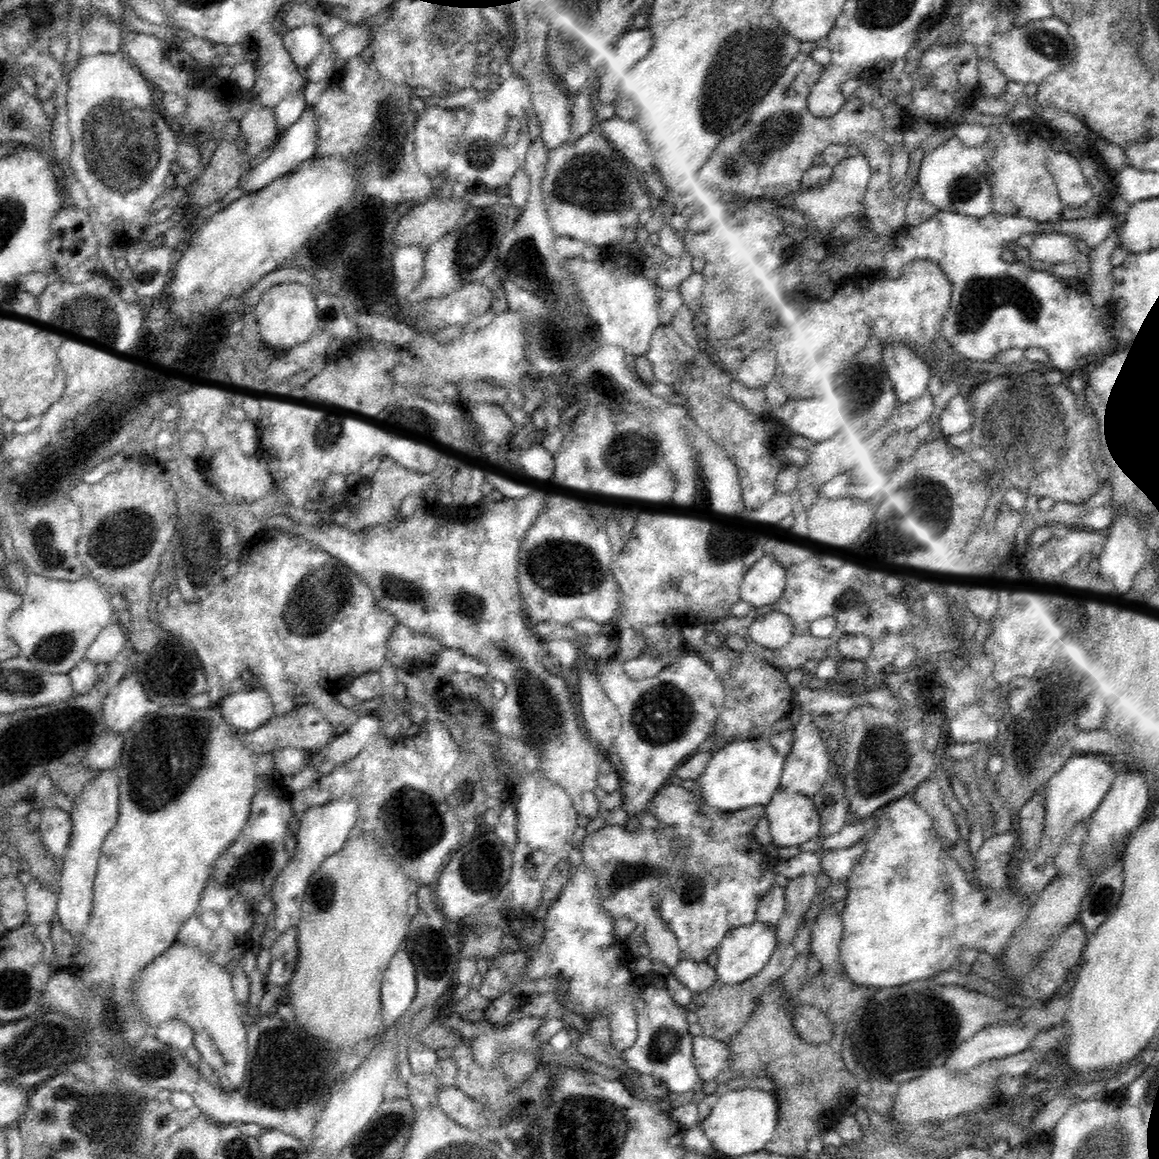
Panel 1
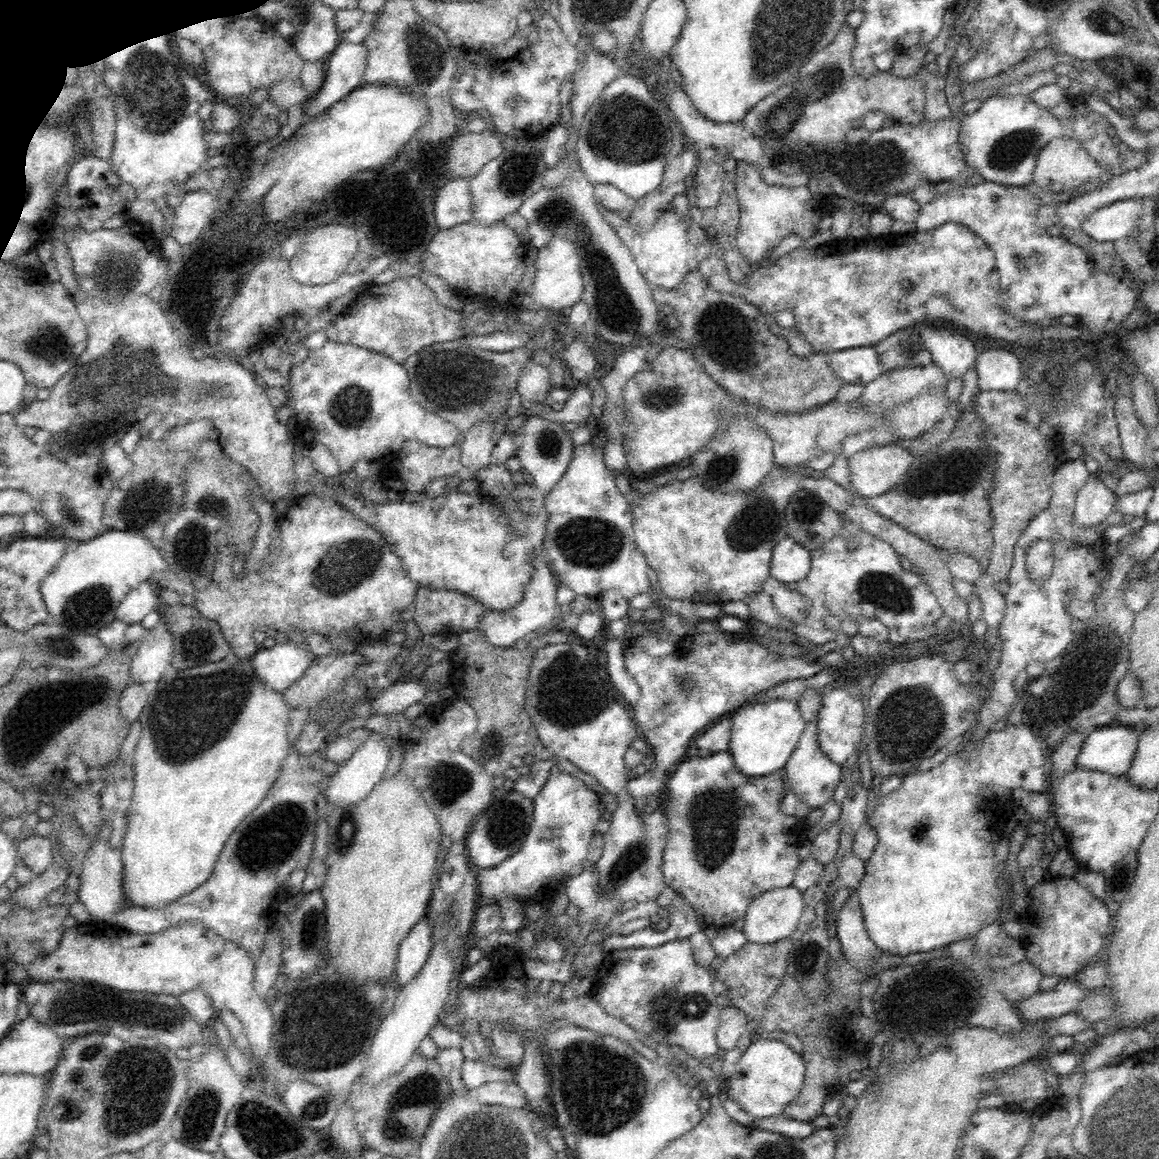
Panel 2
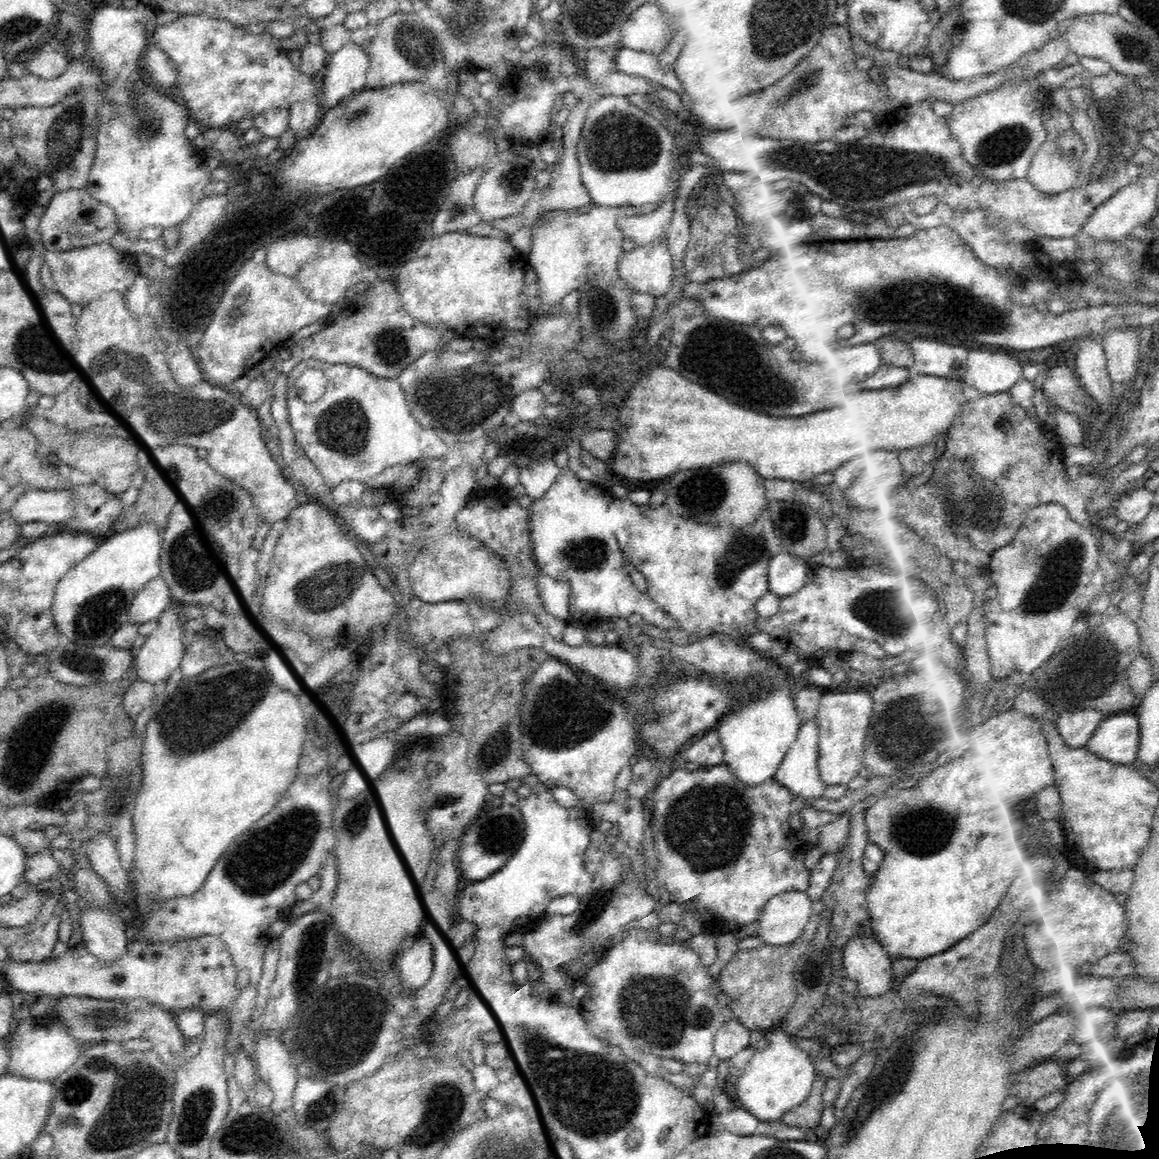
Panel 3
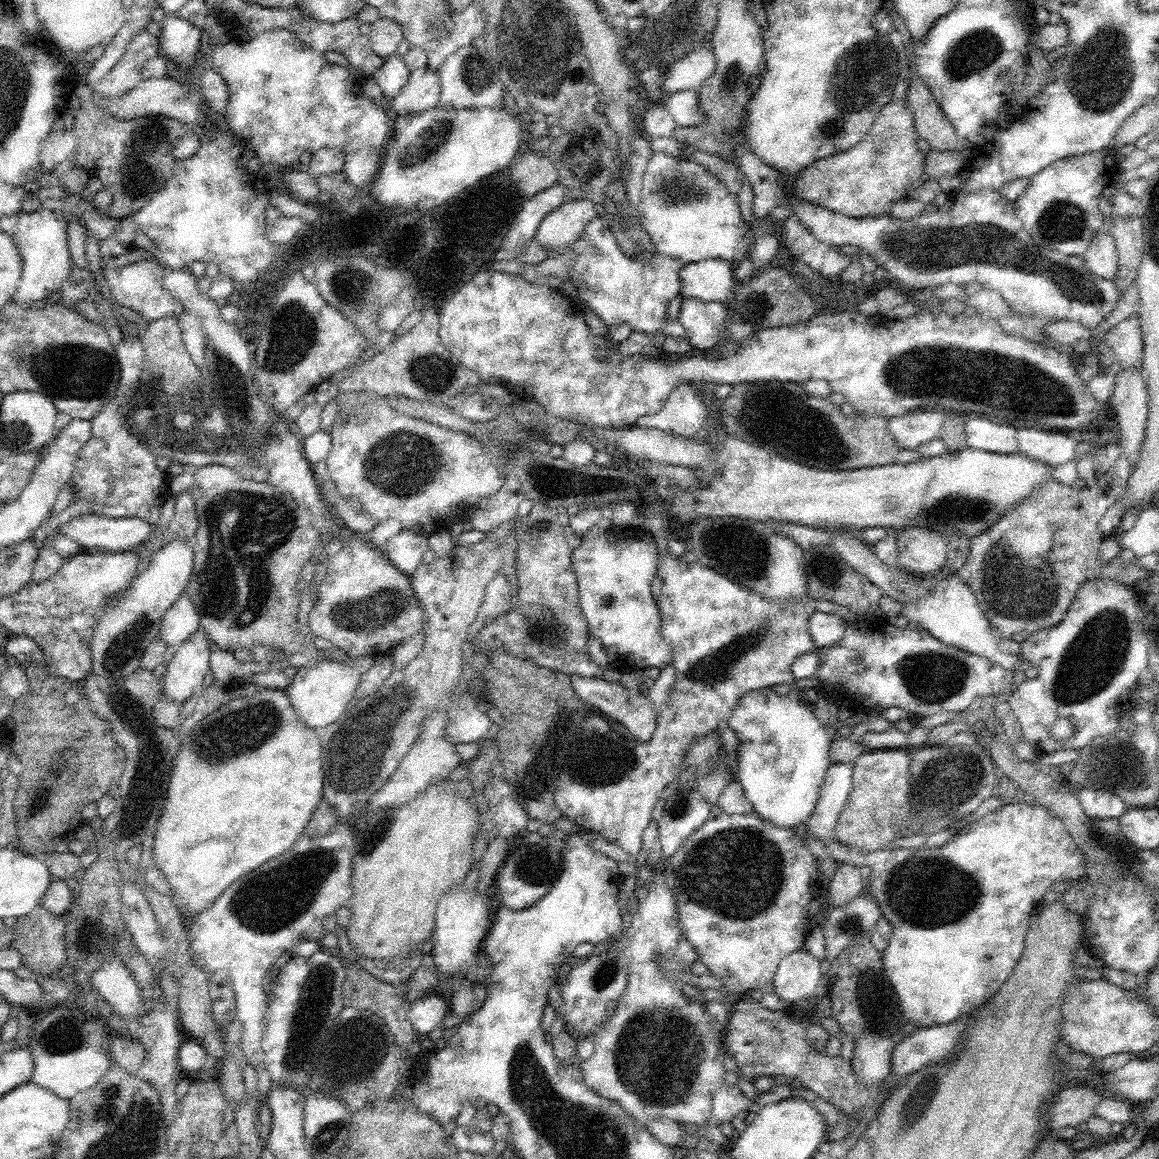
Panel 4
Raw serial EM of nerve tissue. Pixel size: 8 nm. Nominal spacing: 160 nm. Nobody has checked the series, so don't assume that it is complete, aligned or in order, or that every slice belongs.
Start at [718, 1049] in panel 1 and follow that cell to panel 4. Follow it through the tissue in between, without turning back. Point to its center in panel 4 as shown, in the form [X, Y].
[729, 1101]

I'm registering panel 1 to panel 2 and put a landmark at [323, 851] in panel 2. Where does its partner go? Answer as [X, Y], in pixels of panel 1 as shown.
[299, 891]

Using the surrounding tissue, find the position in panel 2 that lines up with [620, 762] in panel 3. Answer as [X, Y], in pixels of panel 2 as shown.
[628, 749]

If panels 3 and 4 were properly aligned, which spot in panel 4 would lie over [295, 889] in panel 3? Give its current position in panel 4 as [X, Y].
[305, 924]

